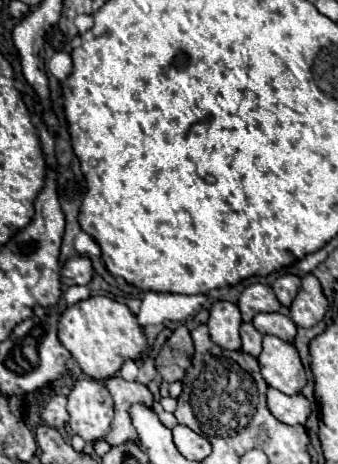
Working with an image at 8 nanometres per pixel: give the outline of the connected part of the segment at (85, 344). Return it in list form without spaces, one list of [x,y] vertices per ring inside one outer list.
[[[90,296],[68,306],[60,314],[58,340],[78,362],[82,372],[94,380],[116,376],[126,358],[136,360],[146,350],[146,338],[140,324],[136,322],[136,316],[128,310],[128,306],[108,296]]]

